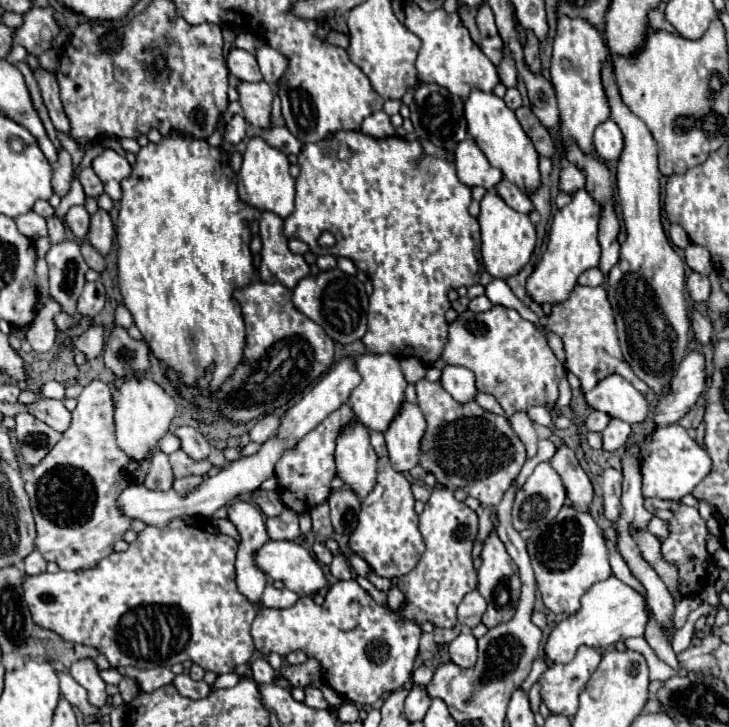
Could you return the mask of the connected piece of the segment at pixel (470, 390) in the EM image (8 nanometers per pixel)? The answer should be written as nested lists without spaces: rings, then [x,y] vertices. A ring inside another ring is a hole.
[[[446,365],[442,371],[442,387],[458,401],[458,403],[468,403],[476,399],[476,387],[474,387],[474,377],[470,369],[464,367],[452,367]]]

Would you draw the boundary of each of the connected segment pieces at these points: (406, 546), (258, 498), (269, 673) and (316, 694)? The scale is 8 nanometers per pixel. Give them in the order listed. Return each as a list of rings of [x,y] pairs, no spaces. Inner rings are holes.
[[[388,457],[378,459],[378,483],[362,501],[358,527],[350,537],[350,549],[360,555],[380,577],[394,579],[406,575],[424,551],[418,531],[418,515],[414,513],[414,501],[416,499],[408,479],[392,469]]]
[[[258,489],[258,491],[252,493],[252,501],[258,503],[258,507],[262,509],[262,513],[266,517],[276,517],[284,509],[284,503],[280,501],[276,491],[262,491],[262,489]]]
[[[264,657],[252,661],[250,667],[252,667],[252,677],[254,677],[254,681],[256,681],[258,685],[268,685],[268,683],[272,683],[274,677],[276,677],[276,671],[268,665],[268,661],[266,661]]]
[[[306,685],[306,687],[304,687],[304,693],[306,693],[304,703],[306,703],[308,707],[314,707],[314,709],[332,709],[332,707],[324,701],[324,697],[322,697],[322,693],[320,693],[318,687]]]

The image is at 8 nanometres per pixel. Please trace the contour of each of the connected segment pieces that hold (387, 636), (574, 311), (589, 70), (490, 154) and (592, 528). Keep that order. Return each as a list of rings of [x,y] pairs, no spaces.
[[[354,579],[338,581],[328,589],[322,605],[316,605],[312,597],[300,597],[290,609],[268,609],[262,607],[252,623],[252,639],[262,655],[278,653],[286,657],[294,651],[304,651],[308,657],[316,657],[322,665],[324,681],[342,697],[356,705],[374,705],[384,693],[400,689],[410,681],[414,671],[414,659],[418,655],[422,627],[416,621],[406,619],[400,611],[388,607],[388,603],[378,605]]]
[[[576,285],[572,295],[562,305],[552,305],[552,313],[548,315],[548,329],[562,339],[566,349],[566,359],[568,359],[568,371],[572,371],[580,379],[584,393],[590,391],[604,377],[618,373],[626,381],[630,381],[640,393],[646,395],[648,385],[644,385],[632,373],[630,365],[622,357],[612,307],[608,303],[606,289],[602,285],[600,287]]]
[[[558,17],[556,35],[554,35],[554,53],[552,53],[552,85],[558,95],[558,107],[562,117],[560,139],[566,145],[572,137],[578,147],[586,153],[592,153],[592,133],[596,125],[610,117],[608,95],[602,85],[602,67],[608,61],[608,47],[602,41],[600,33],[580,19]]]
[[[474,89],[464,105],[464,115],[468,121],[468,133],[480,145],[490,165],[500,169],[504,179],[512,181],[526,195],[534,193],[542,185],[542,177],[538,171],[538,153],[530,137],[524,133],[522,125],[518,123],[514,111],[508,109],[508,105],[504,103],[504,99],[496,97],[494,93],[484,93]]]
[[[562,507],[550,529],[528,539],[528,555],[534,567],[538,589],[542,593],[542,601],[558,615],[576,613],[588,585],[612,575],[608,565],[608,549],[598,523],[590,513],[576,513],[572,507]]]

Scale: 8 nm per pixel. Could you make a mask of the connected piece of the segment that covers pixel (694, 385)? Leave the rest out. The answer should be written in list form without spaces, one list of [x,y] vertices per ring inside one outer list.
[[[688,351],[684,361],[680,363],[670,393],[662,397],[656,407],[654,423],[656,427],[676,423],[700,397],[706,385],[706,357],[698,351]]]

